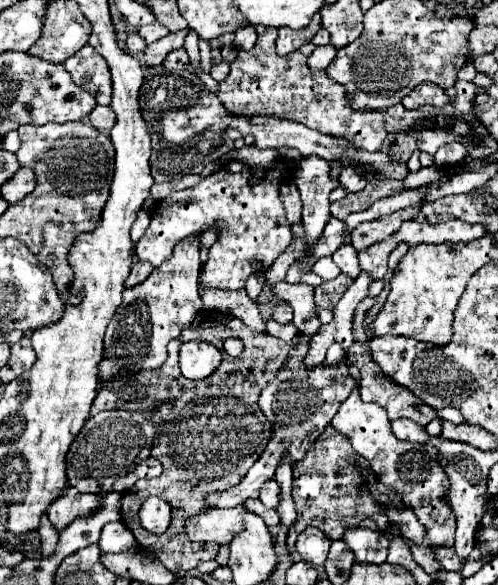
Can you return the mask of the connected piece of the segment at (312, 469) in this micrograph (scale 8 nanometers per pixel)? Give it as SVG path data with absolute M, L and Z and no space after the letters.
M334 426L326 428L322 436L312 444L310 452L302 460L302 464L294 464L294 482L292 482L292 498L296 504L298 518L294 520L288 536L292 542L304 528L316 526L320 528L330 540L338 540L340 532L346 528L358 526L364 518L372 518L378 522L378 528L384 530L390 522L388 516L382 512L382 508L372 498L368 484L364 476L360 474L358 466L350 466L350 456L360 460L360 466L366 466L366 460L362 460L353 448L348 446L350 440L342 436Z

